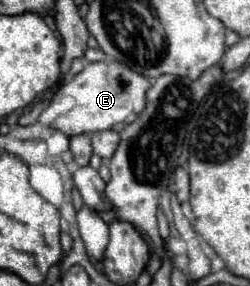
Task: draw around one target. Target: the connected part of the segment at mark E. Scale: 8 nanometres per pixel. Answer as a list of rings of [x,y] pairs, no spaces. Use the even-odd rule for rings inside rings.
[[[117,60],[87,64],[83,72],[75,74],[57,92],[57,100],[75,98],[75,104],[65,114],[61,114],[51,124],[51,128],[57,128],[65,132],[67,136],[75,136],[83,132],[99,132],[99,130],[121,132],[145,110],[145,94],[149,88],[151,88],[151,82],[147,76],[137,74],[131,68],[125,68]]]

